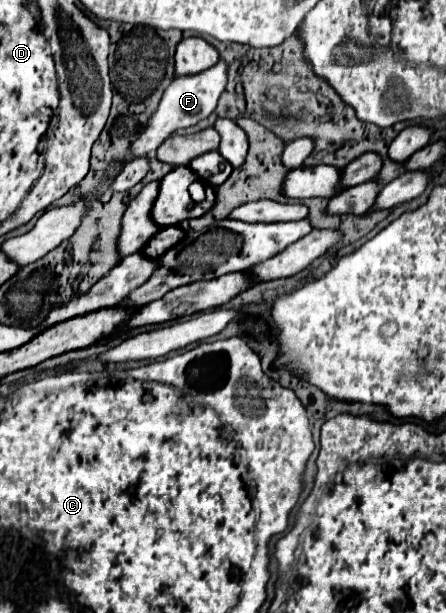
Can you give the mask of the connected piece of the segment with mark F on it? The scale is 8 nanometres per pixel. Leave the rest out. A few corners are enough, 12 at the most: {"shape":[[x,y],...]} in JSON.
{"shape":[[228,62],[176,76],[132,146],[152,156],[176,130],[208,118]]}

